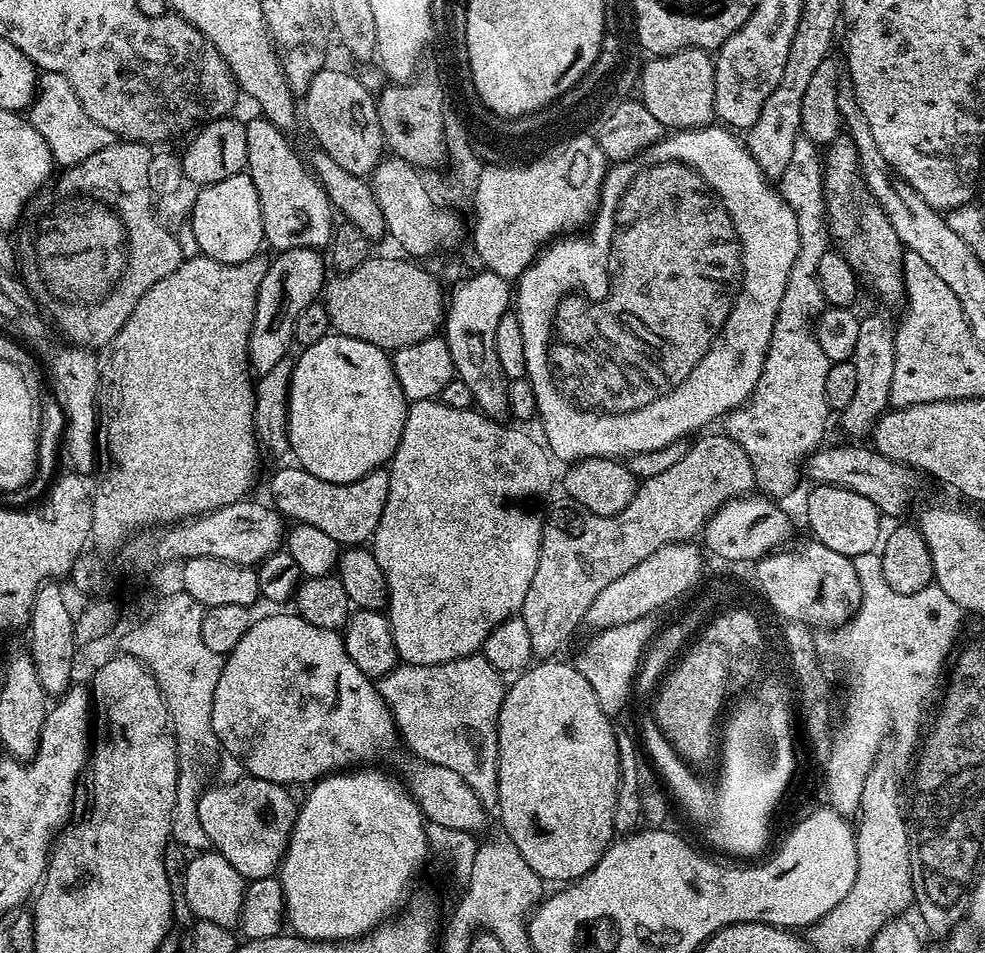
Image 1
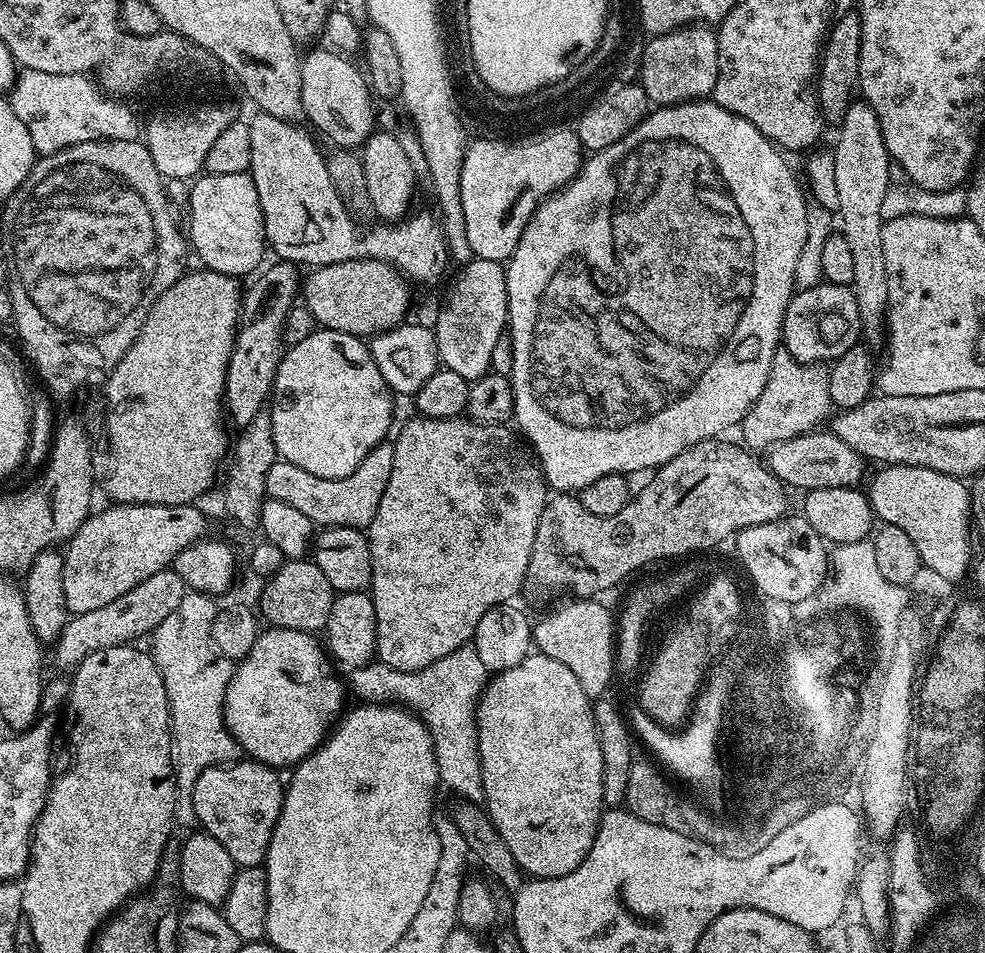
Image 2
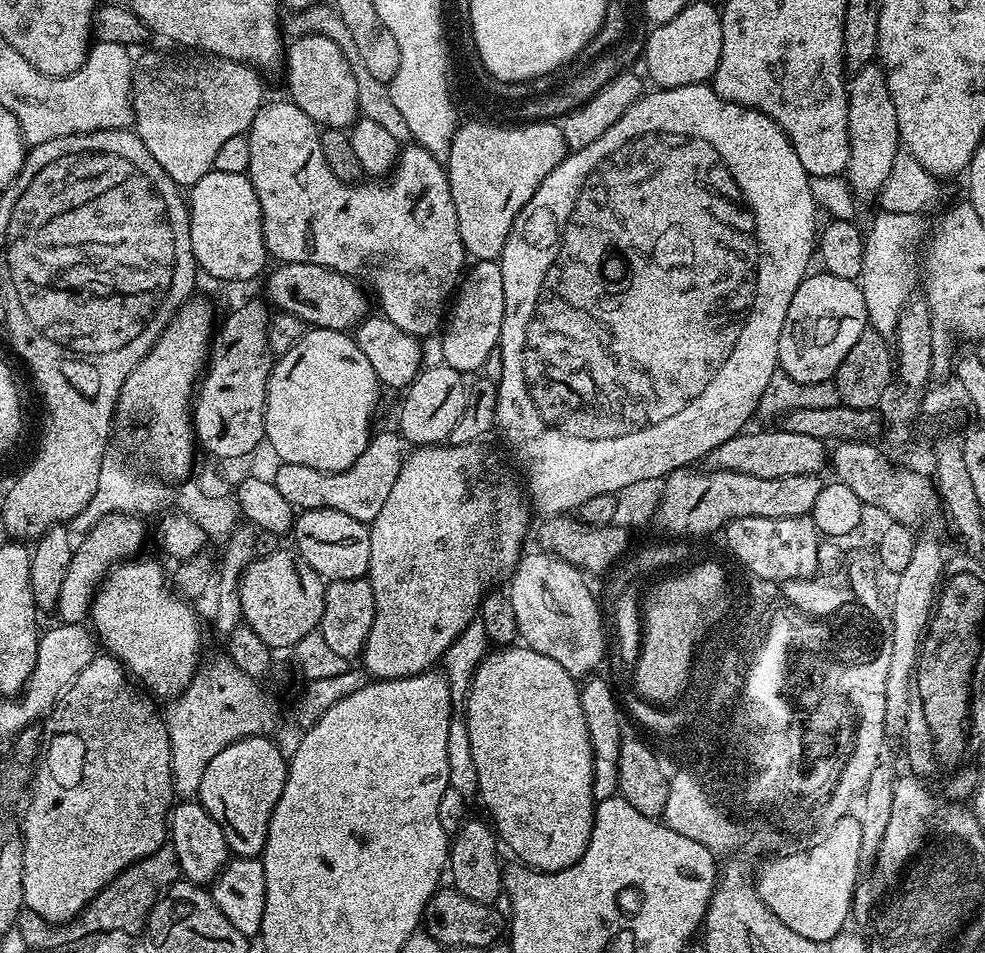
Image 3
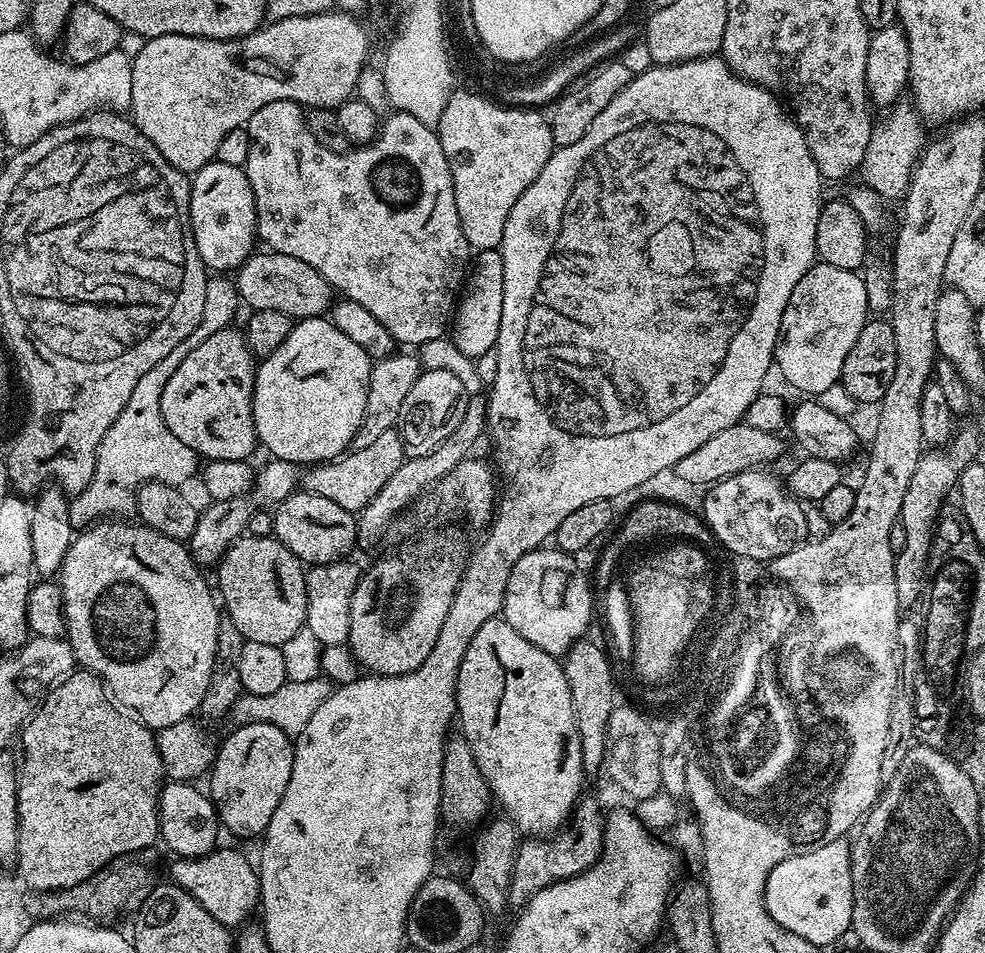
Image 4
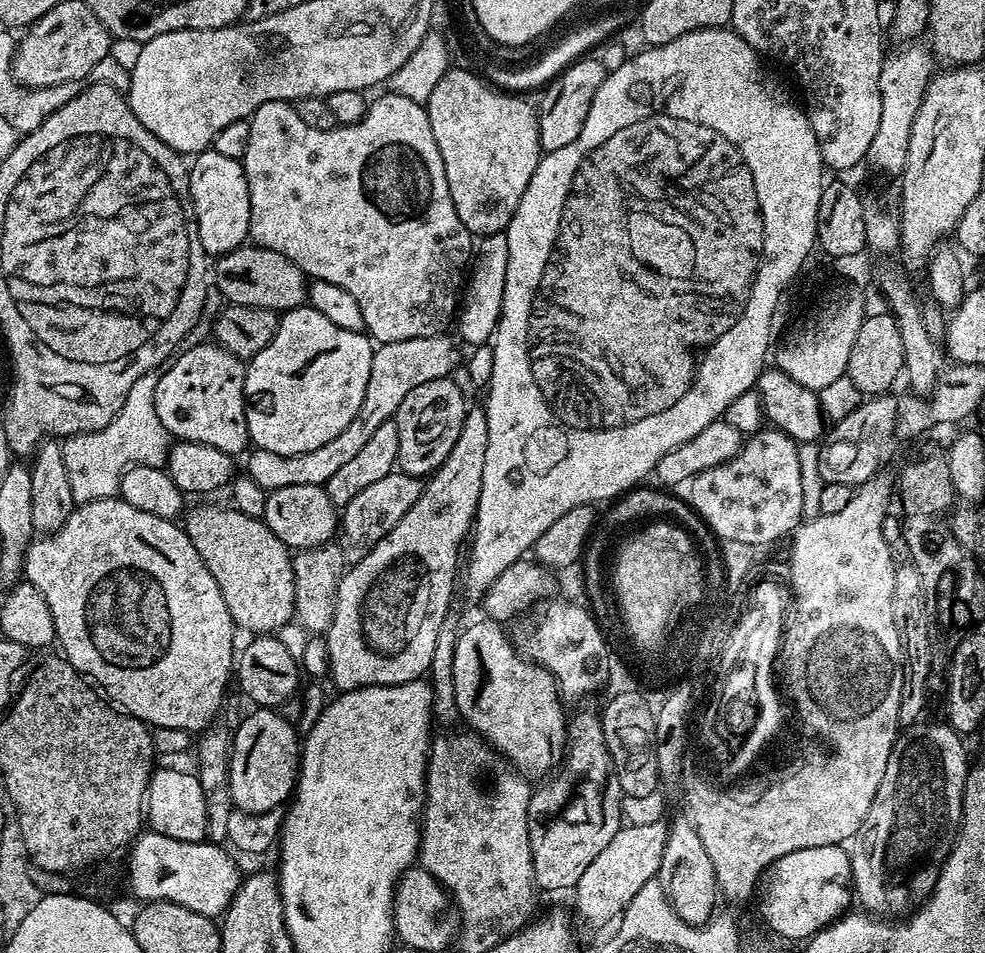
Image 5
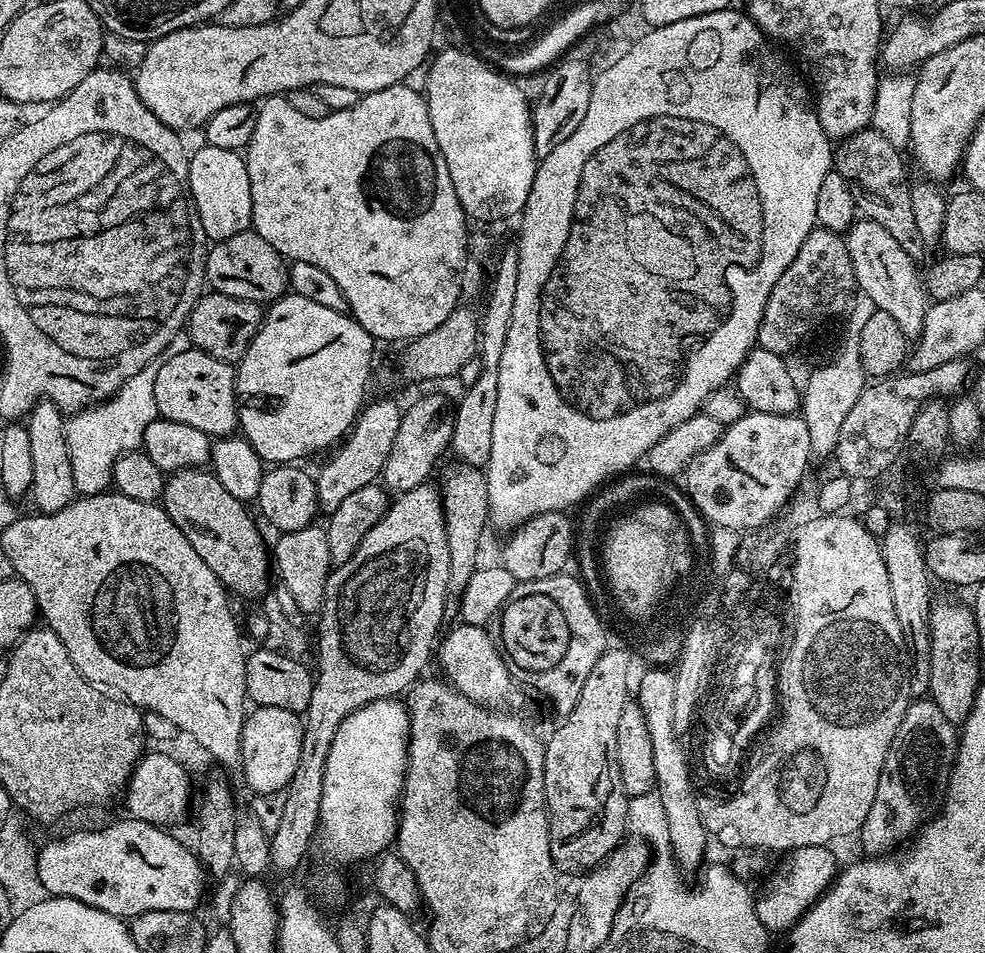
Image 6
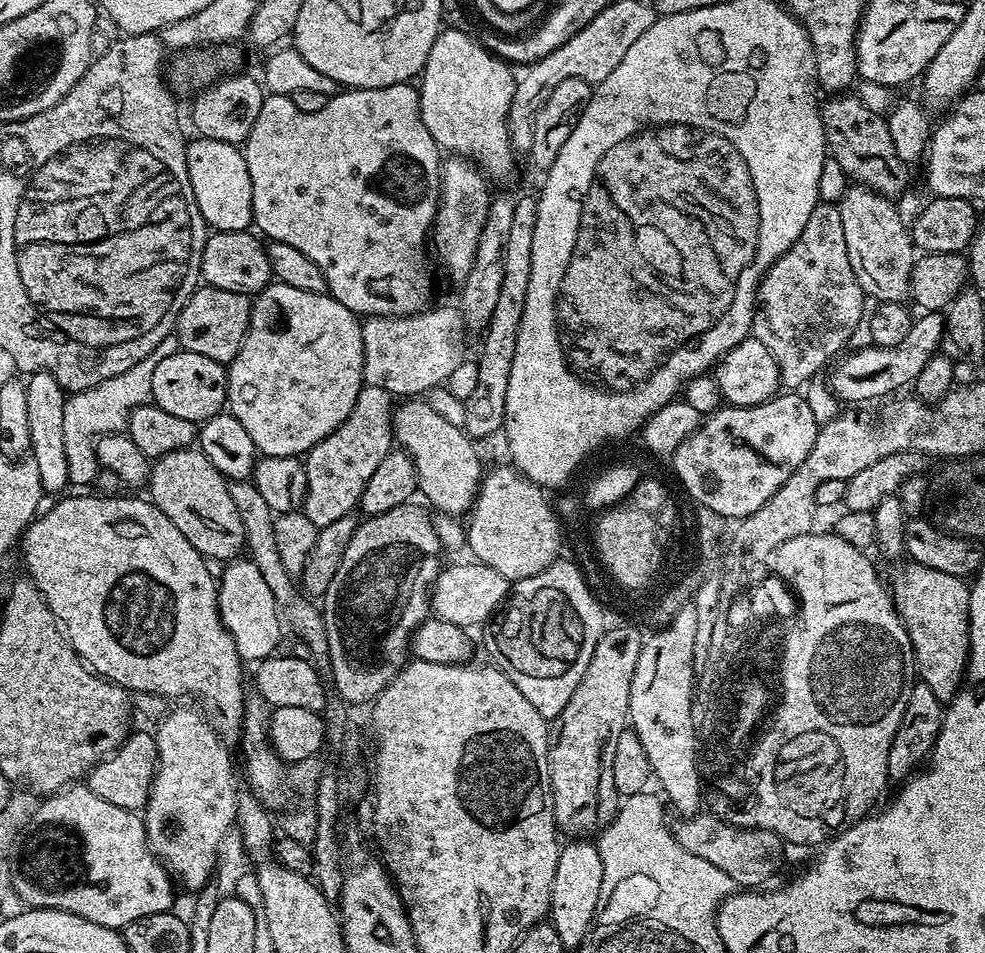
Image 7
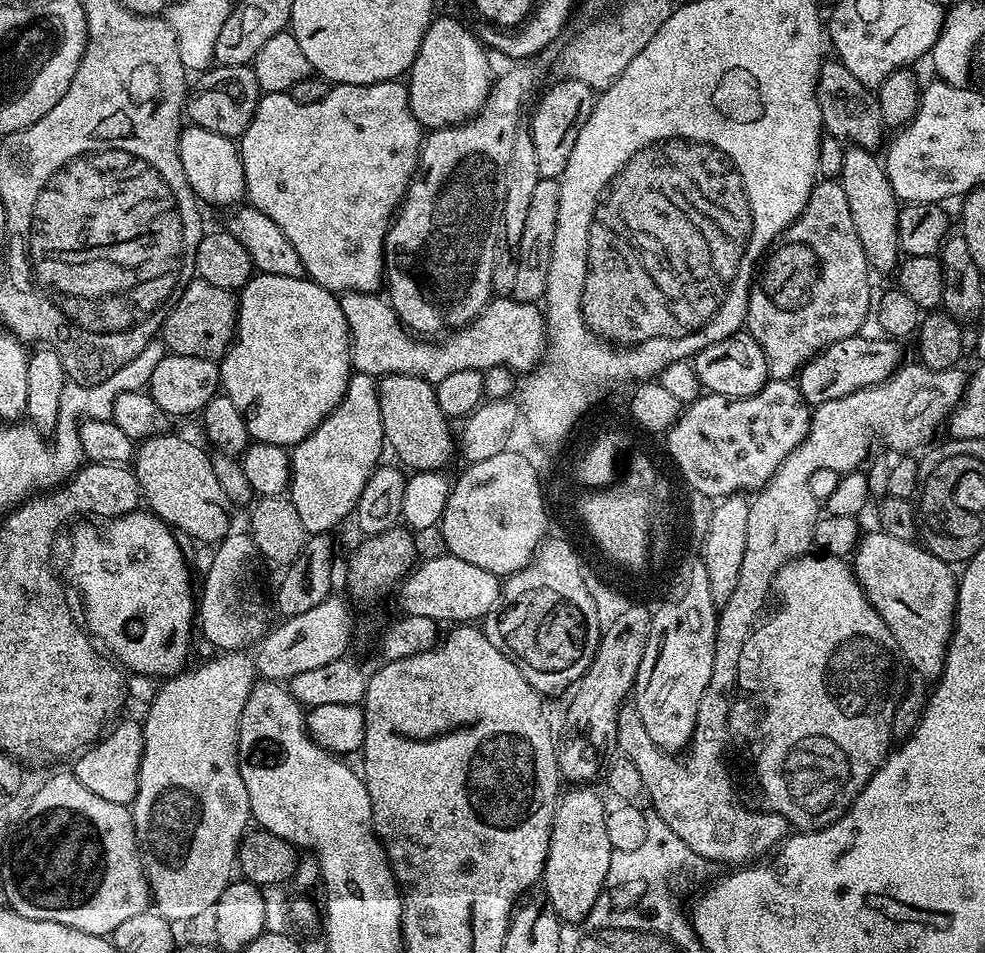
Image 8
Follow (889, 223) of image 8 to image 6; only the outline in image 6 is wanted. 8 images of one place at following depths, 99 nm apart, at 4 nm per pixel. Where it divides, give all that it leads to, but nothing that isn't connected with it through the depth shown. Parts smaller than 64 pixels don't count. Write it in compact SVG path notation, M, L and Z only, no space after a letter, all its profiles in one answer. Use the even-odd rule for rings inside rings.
M865 218L853 221L851 227L845 233L847 250L850 254L852 269L855 272L857 289L869 298L873 299L877 311L886 312L894 322L901 327L905 337L909 340L915 340L920 336L922 324L925 321L925 312L929 306L929 299L920 270L916 267L917 263L906 254L906 250L899 246L893 236L889 234L880 224Z

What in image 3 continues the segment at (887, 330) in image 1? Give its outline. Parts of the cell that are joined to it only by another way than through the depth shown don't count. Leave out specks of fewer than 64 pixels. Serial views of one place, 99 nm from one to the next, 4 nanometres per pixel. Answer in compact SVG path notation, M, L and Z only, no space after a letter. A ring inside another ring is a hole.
M879 63L867 64L864 68L857 68L851 73L848 85L848 145L850 158L846 169L848 184L857 197L875 197L880 188L890 176L896 157L901 155L902 145L898 134L898 114L894 111L894 100L890 98L890 90L886 86L884 69Z

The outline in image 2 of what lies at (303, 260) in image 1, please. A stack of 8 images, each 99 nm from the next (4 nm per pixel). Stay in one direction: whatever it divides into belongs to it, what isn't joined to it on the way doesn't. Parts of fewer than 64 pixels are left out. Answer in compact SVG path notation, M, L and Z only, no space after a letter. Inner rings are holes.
M287 262L275 263L269 263L251 281L253 284L246 288L242 296L240 322L236 329L236 344L232 348L232 357L228 363L223 403L227 419L231 423L233 420L237 424L236 428L240 430L254 422L257 414L265 411L269 403L280 357L286 348L286 314L290 314L290 310L297 303L298 293L302 288L302 272L297 265Z

